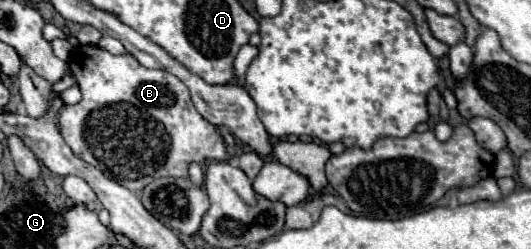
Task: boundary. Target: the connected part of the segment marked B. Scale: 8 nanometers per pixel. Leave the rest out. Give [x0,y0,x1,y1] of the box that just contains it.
[58,45,228,191]

